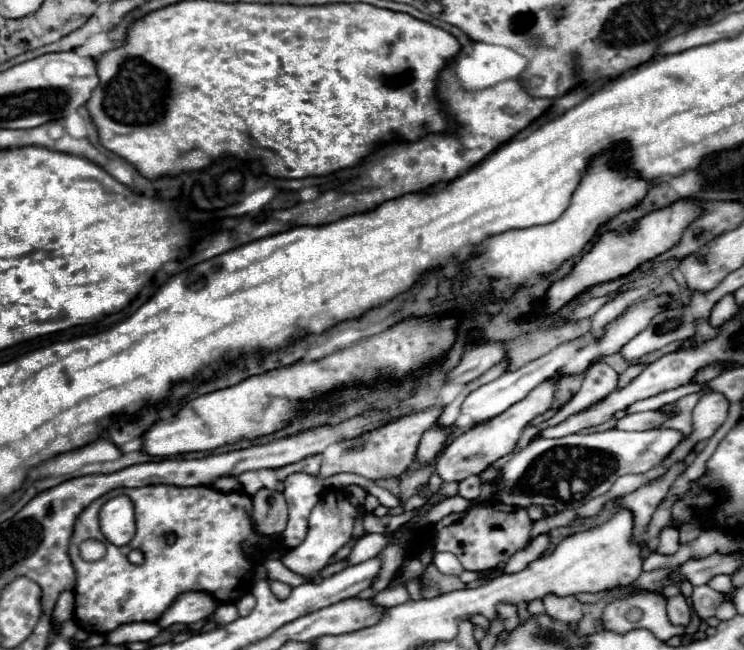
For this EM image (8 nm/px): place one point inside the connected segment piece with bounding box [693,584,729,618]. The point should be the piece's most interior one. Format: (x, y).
(705, 599)

